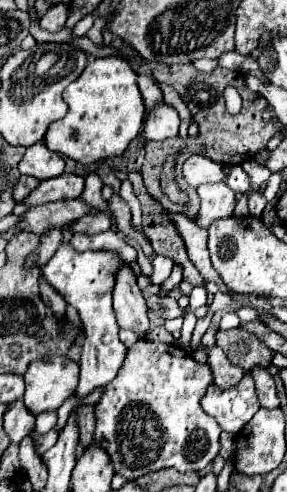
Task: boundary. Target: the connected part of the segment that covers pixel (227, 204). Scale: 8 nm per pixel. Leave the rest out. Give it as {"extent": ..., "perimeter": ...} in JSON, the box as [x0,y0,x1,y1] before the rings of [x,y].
{"extent":[197,181,237,229],"perimeter":[[[225,181],[199,185],[197,193],[201,199],[201,209],[199,209],[199,217],[197,217],[199,227],[209,229],[215,219],[227,219],[233,215],[237,197]]]}

